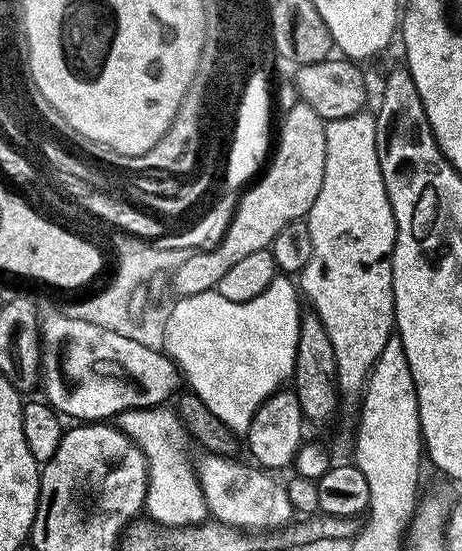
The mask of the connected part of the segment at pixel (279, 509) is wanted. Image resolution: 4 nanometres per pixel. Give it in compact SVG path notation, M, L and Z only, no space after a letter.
M208 452L201 455L199 461L196 460L195 470L214 520L250 533L280 530L294 520L295 512L285 486L277 483L272 474L255 465L245 465L236 458Z

